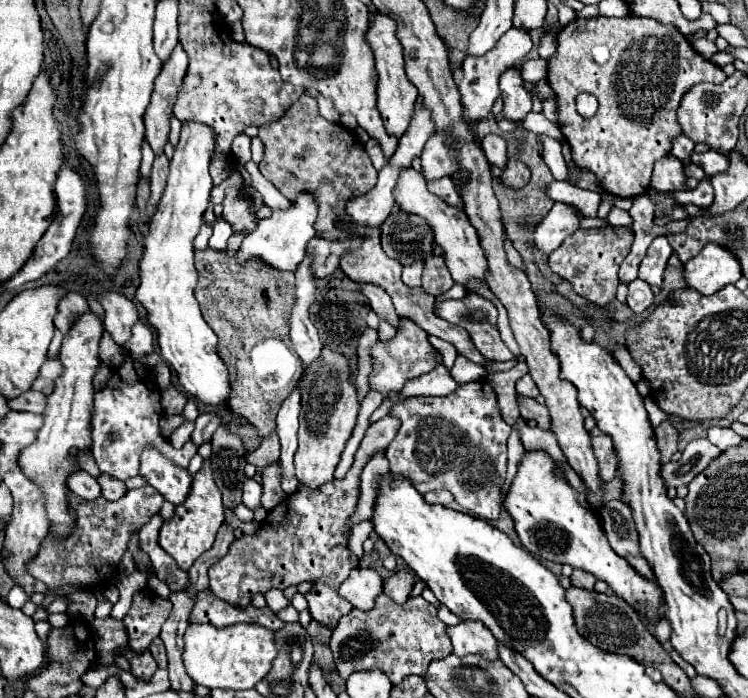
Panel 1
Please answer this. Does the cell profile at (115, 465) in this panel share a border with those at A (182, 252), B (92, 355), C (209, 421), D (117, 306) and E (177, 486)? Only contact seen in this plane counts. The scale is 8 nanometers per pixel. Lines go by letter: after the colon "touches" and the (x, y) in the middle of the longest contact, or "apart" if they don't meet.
A: touches (151, 327)
B: touches (90, 419)
C: touches (194, 443)
D: touches (130, 333)
E: touches (160, 454)

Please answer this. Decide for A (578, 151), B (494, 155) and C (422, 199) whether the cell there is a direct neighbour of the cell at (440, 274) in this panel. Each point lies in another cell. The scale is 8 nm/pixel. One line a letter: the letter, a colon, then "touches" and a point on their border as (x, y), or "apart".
A: apart
B: apart
C: touches (447, 268)

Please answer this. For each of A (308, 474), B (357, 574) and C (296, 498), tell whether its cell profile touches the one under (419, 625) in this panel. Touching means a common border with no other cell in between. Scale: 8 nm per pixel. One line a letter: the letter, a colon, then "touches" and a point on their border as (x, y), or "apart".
A: apart
B: touches (371, 608)
C: touches (341, 618)

